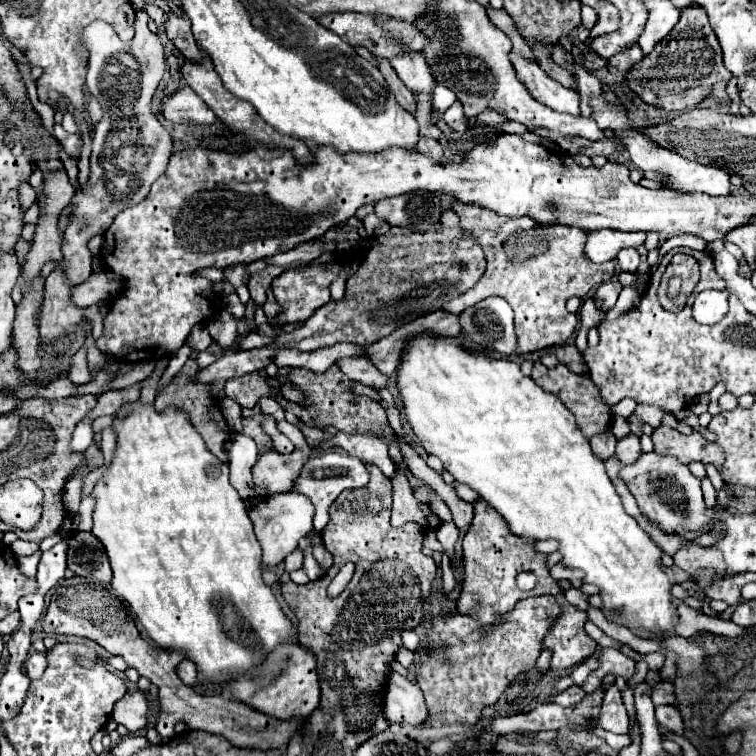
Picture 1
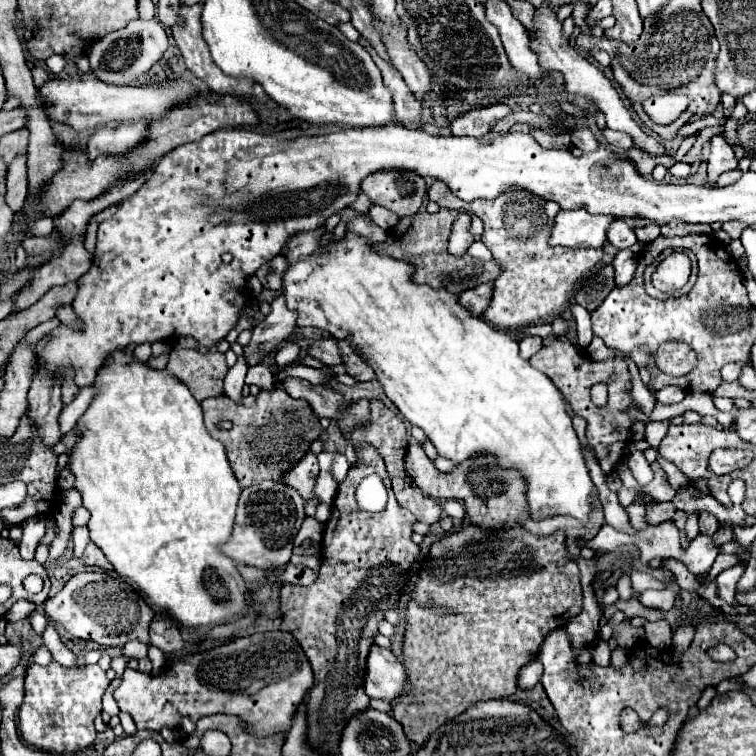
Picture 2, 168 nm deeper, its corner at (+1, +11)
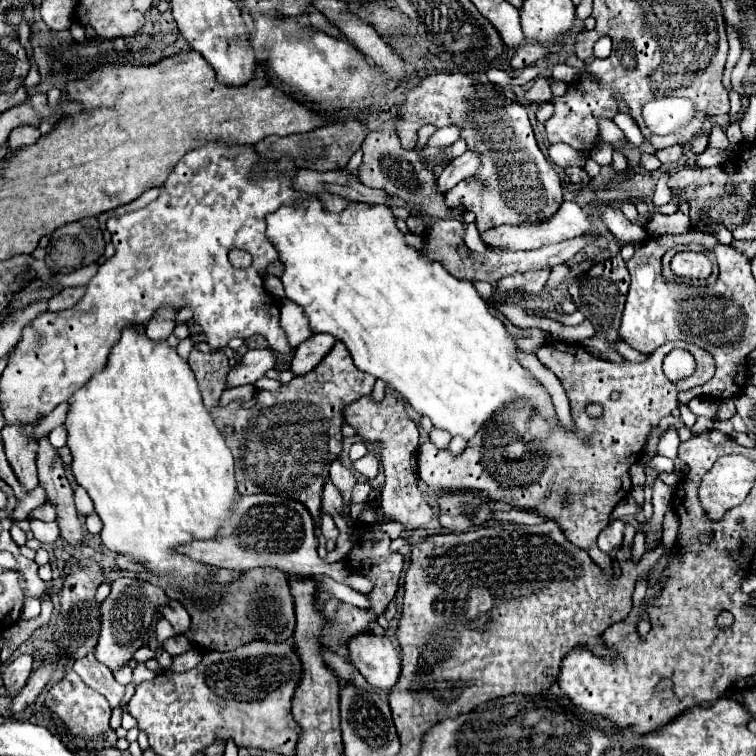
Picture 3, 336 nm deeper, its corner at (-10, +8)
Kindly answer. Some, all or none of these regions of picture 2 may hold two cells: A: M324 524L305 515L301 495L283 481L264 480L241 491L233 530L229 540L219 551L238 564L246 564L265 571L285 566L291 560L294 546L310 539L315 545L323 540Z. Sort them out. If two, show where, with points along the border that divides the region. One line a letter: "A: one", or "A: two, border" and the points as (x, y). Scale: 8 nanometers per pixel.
A: two, border (306, 516), (292, 540), (294, 545)

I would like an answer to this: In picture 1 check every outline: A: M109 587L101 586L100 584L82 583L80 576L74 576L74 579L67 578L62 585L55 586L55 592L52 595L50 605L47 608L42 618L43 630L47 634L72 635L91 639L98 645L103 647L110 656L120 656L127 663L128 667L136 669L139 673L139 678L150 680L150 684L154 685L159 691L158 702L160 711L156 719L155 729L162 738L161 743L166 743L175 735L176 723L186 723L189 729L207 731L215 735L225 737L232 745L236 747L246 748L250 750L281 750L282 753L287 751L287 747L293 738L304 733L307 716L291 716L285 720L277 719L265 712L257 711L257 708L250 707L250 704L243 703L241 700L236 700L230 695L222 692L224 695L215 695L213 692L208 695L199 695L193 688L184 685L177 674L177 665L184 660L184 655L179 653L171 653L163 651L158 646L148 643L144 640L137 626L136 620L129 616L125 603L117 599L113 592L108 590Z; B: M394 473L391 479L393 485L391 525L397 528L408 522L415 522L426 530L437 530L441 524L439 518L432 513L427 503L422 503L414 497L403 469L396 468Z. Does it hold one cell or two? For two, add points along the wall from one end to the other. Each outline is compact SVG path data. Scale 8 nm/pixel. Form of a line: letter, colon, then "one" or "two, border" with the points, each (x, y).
A: one
B: one

